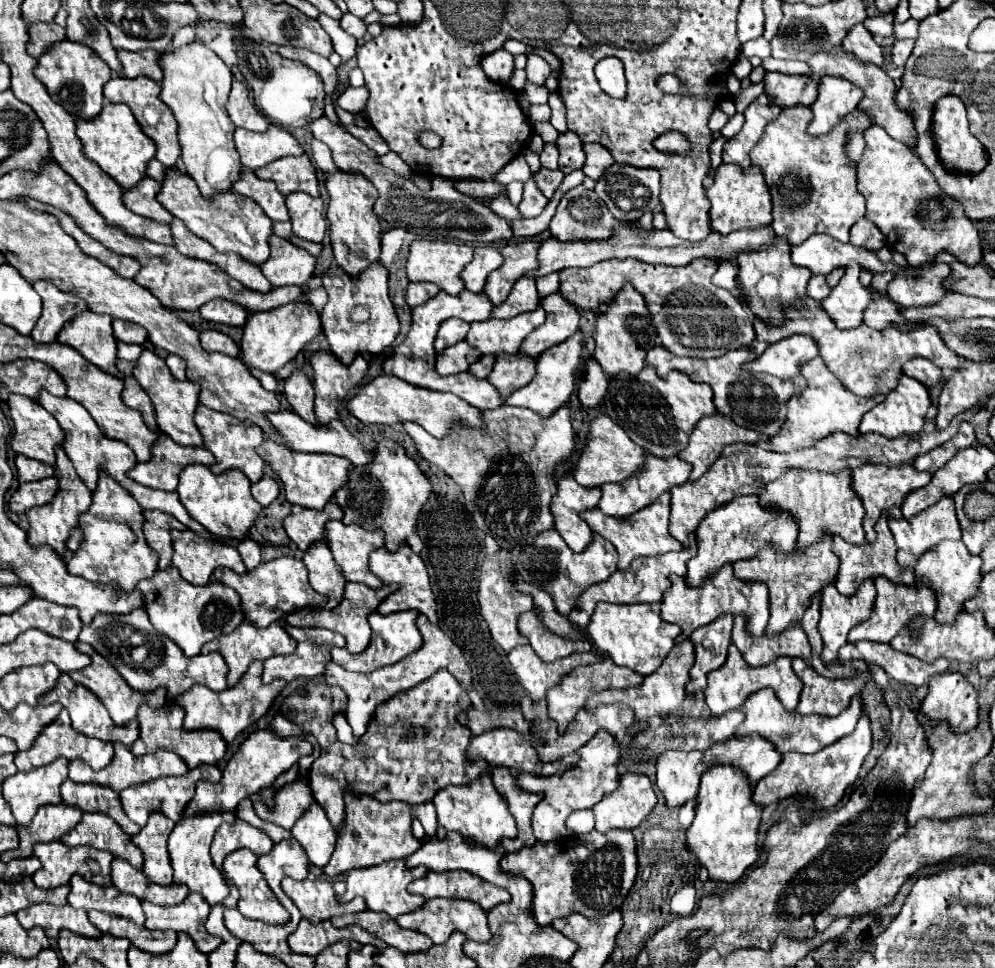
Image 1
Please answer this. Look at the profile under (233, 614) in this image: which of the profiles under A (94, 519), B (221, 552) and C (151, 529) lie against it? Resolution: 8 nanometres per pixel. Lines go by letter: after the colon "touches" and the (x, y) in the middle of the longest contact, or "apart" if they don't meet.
A: touches (146, 578)
B: touches (186, 580)
C: touches (164, 569)

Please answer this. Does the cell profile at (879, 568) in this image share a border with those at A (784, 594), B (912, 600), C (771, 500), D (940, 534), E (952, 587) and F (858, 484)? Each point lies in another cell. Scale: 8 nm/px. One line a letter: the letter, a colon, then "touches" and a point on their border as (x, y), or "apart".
A: touches (837, 558)
B: touches (894, 583)
C: touches (847, 541)
D: touches (896, 548)
E: touches (914, 576)
F: touches (875, 526)

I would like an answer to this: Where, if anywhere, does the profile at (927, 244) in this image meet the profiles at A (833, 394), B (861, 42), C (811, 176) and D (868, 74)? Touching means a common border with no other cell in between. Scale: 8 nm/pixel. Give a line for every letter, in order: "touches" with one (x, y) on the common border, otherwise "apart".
A: apart
B: apart
C: touches (859, 191)
D: touches (891, 135)

